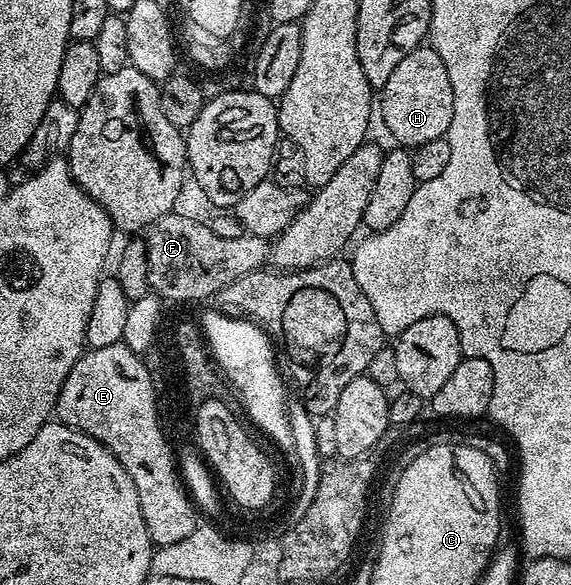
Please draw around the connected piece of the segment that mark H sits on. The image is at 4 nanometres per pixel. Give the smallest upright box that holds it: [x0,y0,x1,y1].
[381,46,453,150]

